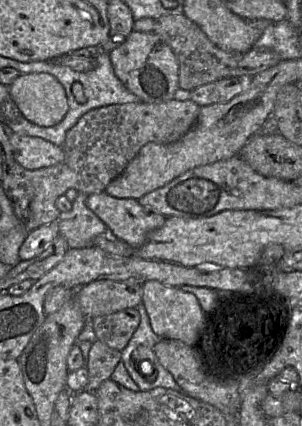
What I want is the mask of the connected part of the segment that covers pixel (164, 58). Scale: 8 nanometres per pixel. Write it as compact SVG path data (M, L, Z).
M133 30L125 42L109 53L115 75L143 103L173 100L179 89L179 63L171 48L153 32Z

